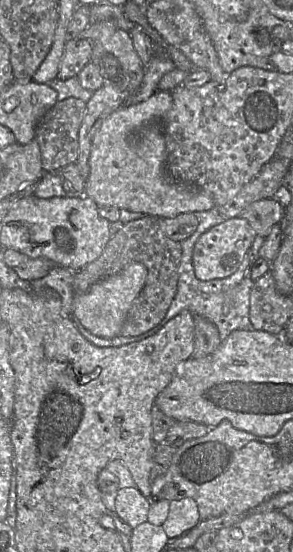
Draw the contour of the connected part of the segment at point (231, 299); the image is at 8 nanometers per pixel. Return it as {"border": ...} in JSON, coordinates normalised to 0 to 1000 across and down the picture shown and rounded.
{"border":[[[734,375],[710,382],[655,386],[669,388],[679,406],[669,417],[638,433],[614,438],[621,464],[608,489],[611,502],[597,536],[584,545],[560,578],[505,601],[454,611],[451,620],[478,618],[512,607],[529,605],[563,585],[570,585],[584,576],[614,567],[621,562],[645,562],[662,571],[679,571],[724,583],[741,592],[754,616],[771,614],[778,607],[802,598],[860,596],[850,578],[850,556],[853,527],[867,509],[857,505],[853,496],[857,484],[884,466],[881,457],[904,435],[904,429],[874,426],[857,447],[843,455],[823,480],[802,495],[761,505],[689,509],[669,502],[662,493],[655,473],[662,444],[696,420],[703,420],[720,411],[751,406],[771,397],[744,386],[741,377]]]}

